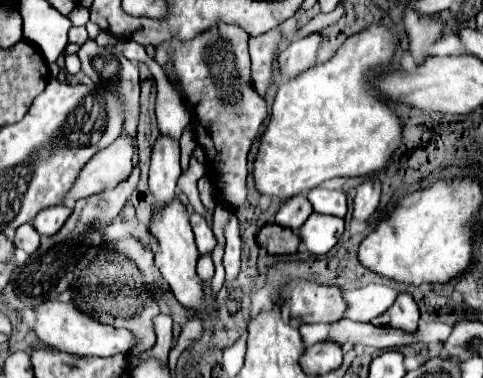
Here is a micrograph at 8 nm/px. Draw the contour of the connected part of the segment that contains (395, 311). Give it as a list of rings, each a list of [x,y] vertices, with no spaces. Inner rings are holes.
[[[399,294],[395,304],[385,314],[371,320],[371,324],[375,326],[391,326],[403,332],[415,332],[417,322],[419,322],[419,308],[409,294]]]

